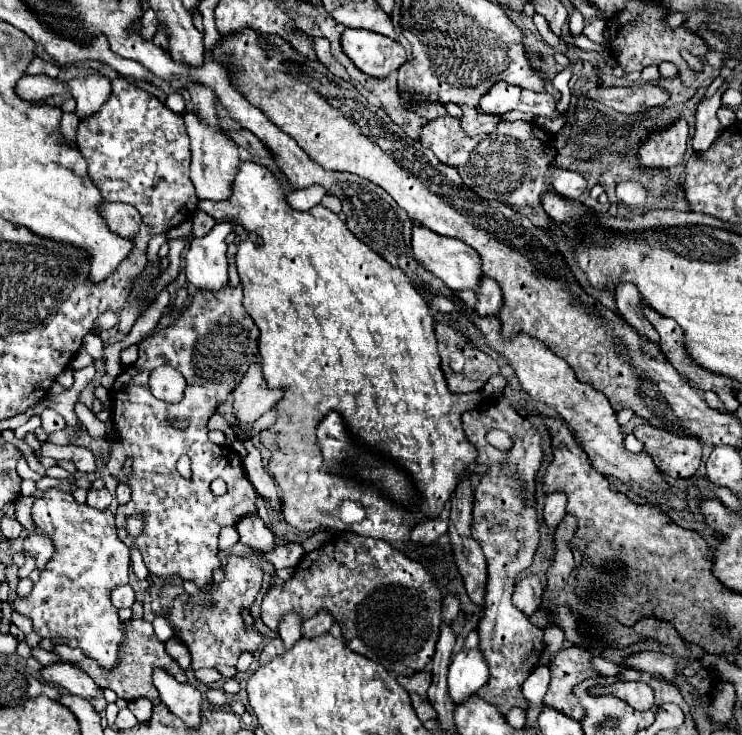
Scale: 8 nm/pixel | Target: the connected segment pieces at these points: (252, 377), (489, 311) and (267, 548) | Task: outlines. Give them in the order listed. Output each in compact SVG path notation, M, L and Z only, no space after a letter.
M251 363L245 377L233 391L233 413L239 425L257 421L263 413L271 411L283 397L283 389L269 389L261 371L261 363Z
M483 277L481 281L481 289L475 291L477 293L477 315L479 317L493 317L501 311L503 307L503 291L501 285L491 279L491 277Z
M259 515L253 517L245 517L245 521L237 523L237 533L239 533L239 541L245 545L251 545L257 551L263 553L271 553L275 551L275 539L273 533L263 525L263 519Z

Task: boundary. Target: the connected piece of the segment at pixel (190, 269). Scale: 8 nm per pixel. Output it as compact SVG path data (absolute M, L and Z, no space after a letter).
M221 221L209 235L195 237L185 255L185 273L187 281L197 289L219 291L227 285L227 243L225 237L235 229L235 223Z

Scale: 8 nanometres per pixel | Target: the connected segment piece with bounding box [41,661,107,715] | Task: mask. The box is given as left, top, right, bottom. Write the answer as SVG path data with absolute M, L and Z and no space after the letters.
M67 661L51 663L41 669L41 675L47 683L57 683L57 685L65 687L69 693L87 699L99 715L105 715L107 701L105 701L101 689L97 685L93 685L93 679L79 665L73 665Z

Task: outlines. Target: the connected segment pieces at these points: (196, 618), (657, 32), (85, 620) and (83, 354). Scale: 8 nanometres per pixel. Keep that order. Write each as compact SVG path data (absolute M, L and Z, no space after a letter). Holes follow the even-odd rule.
M229 555L225 565L225 579L213 591L201 591L195 597L189 597L183 587L163 585L161 587L161 615L165 615L177 637L189 647L191 651L191 667L215 667L223 677L233 677L237 673L235 663L243 651L257 651L263 643L261 633L253 627L247 629L243 625L241 609L251 607L255 595L261 587L263 569L259 561L253 561L243 555Z
M631 1L627 3L625 11L613 19L609 19L607 29L609 29L609 49L611 55L615 57L615 61L629 73L629 71L641 71L647 65L659 65L661 61L669 61L679 69L679 77L687 87L709 87L713 83L715 77L719 77L719 69L713 69L707 61L705 61L705 53L707 53L707 45L705 41L701 41L701 37L693 35L689 29L685 27L677 27L672 29L665 27L661 23L661 19L667 15L669 11L655 7L655 5L647 5L647 3L639 3L639 1ZM681 49L689 51L691 55L699 57L703 61L703 71L695 73L687 61L681 57Z
M49 489L41 499L33 503L33 521L37 523L37 533L47 533L53 537L55 555L43 567L41 579L33 585L33 591L27 597L17 597L13 609L23 617L29 617L33 631L41 637L75 637L83 653L95 659L101 667L113 669L119 663L119 649L125 641L125 625L119 619L117 609L109 601L109 593L122 582L128 584L131 557L129 547L117 537L115 515L105 509L91 509L89 505L77 505L69 491Z
M79 349L77 353L75 353L75 357L73 357L73 361L69 363L69 367L73 369L73 371L77 371L77 369L83 369L83 367L87 367L87 365L91 365L93 363L93 357L85 351L85 349Z

